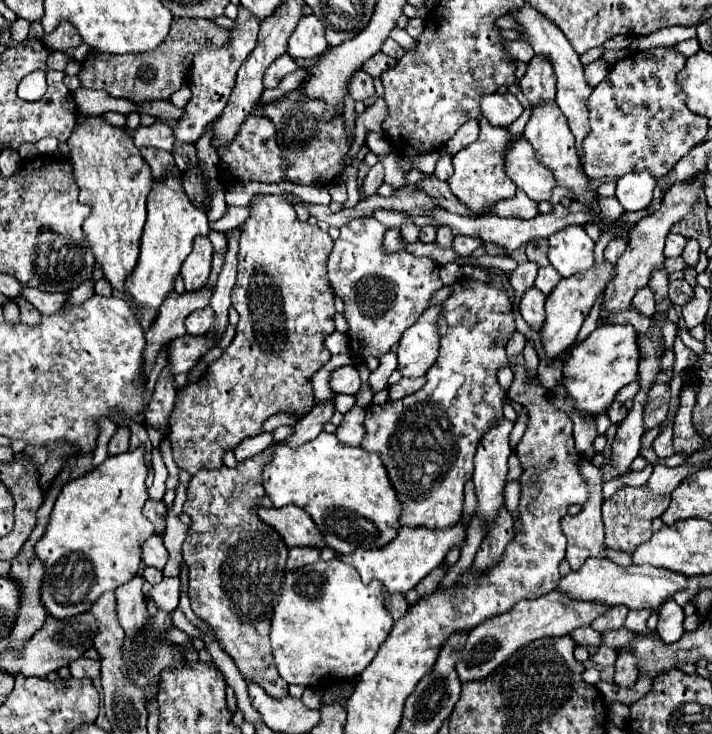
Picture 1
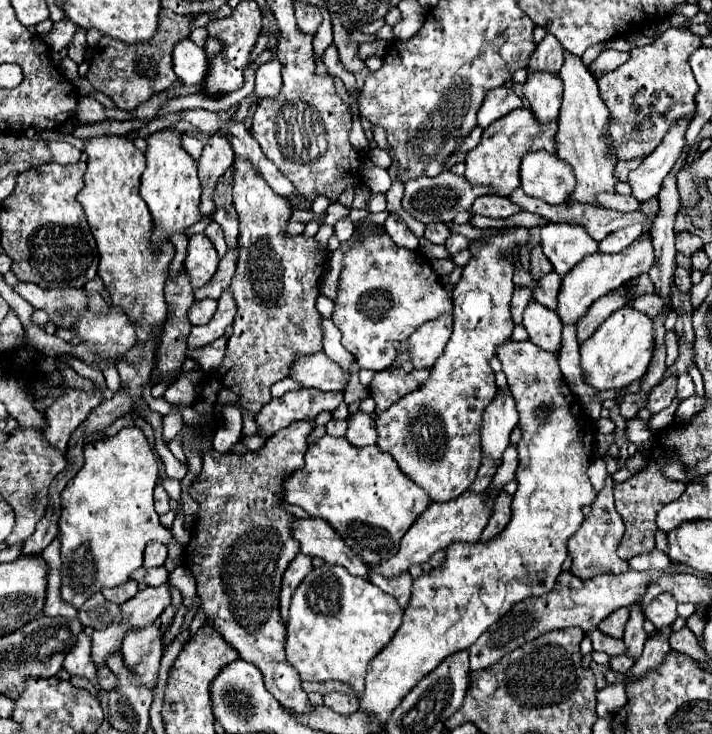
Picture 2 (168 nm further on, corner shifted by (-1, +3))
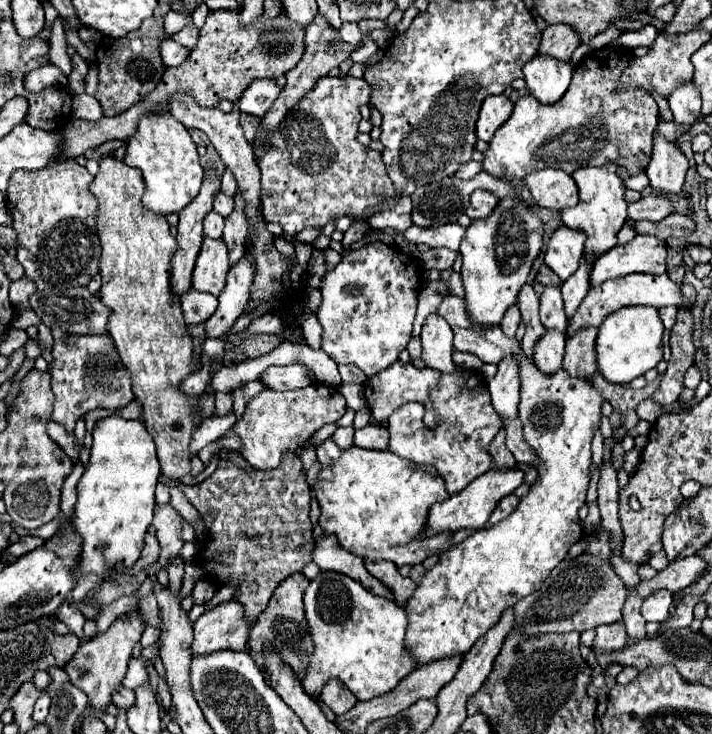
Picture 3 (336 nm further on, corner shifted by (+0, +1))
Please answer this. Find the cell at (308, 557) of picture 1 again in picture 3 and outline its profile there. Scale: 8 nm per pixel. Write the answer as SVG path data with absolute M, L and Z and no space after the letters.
M301 573L289 575L281 585L275 589L265 613L257 617L257 625L253 625L249 635L249 655L257 663L257 667L263 671L265 681L269 683L269 675L265 671L265 663L261 659L261 651L265 647L275 649L275 653L283 659L285 665L293 669L293 673L301 679L305 677L305 665L309 665L309 657L313 655L313 641L309 637L309 627L305 625L305 607L303 607L303 593L309 587L309 579Z

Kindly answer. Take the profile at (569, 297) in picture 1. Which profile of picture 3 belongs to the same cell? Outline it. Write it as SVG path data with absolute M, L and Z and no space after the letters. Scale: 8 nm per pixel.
M637 235L625 245L615 245L605 255L595 261L589 283L591 287L601 285L607 279L615 279L631 273L651 273L661 275L665 267L667 245L653 235Z

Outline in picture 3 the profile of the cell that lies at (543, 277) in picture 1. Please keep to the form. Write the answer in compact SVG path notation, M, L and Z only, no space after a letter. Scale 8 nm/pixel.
M545 287L541 295L541 323L545 329L557 329L565 331L567 329L567 315L563 311L563 299L561 299L561 289L559 287Z

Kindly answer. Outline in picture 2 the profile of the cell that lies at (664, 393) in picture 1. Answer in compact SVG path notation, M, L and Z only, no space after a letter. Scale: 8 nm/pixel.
M666 377L654 387L654 391L650 391L646 409L650 413L660 413L662 409L670 407L670 403L674 401L674 395L676 395L676 377Z

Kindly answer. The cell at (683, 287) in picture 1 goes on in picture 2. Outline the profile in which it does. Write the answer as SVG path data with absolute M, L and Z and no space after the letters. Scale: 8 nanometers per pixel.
M678 267L676 273L674 273L674 285L680 293L688 293L690 287L692 287L692 281L690 281L690 271L688 269L682 269Z

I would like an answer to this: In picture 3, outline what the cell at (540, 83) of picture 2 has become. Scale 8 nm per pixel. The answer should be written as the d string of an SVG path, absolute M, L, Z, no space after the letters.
M537 53L523 65L523 73L529 93L537 101L549 105L557 103L565 95L573 75L573 67L569 61L557 61L553 57Z

